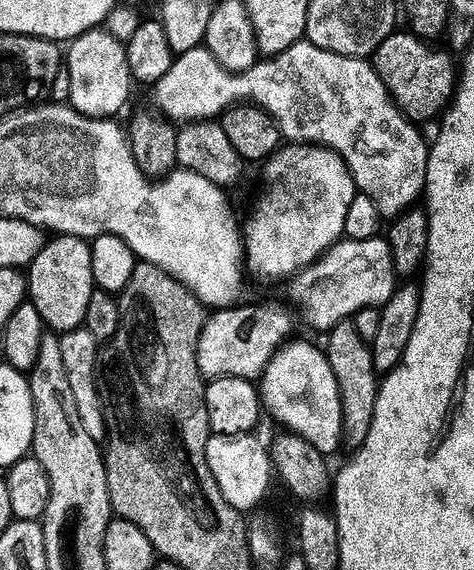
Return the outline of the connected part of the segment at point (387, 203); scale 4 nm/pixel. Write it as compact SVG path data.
M300 42L294 44L289 50L285 50L282 54L274 58L263 58L258 61L248 72L230 72L223 68L221 62L213 56L213 54L205 47L200 46L189 50L188 52L176 55L175 63L172 64L169 74L165 74L165 78L161 78L153 85L155 92L154 107L158 109L162 115L176 125L194 124L196 120L215 120L222 117L223 113L229 108L234 108L236 104L244 102L256 104L259 108L264 108L268 114L279 123L279 132L283 136L284 141L293 144L318 144L320 148L331 148L343 157L343 160L349 166L349 170L355 179L355 187L360 193L369 198L373 198L373 202L377 206L380 217L384 221L391 222L396 218L404 216L411 208L416 207L420 203L421 197L427 191L427 154L429 151L429 140L422 136L420 125L414 120L410 120L404 112L395 104L394 98L389 94L389 90L385 86L385 82L381 82L381 78L375 72L374 63L358 60L355 54L340 54L338 51L332 50L330 47L322 46L318 48L315 44L307 44L308 42Z

